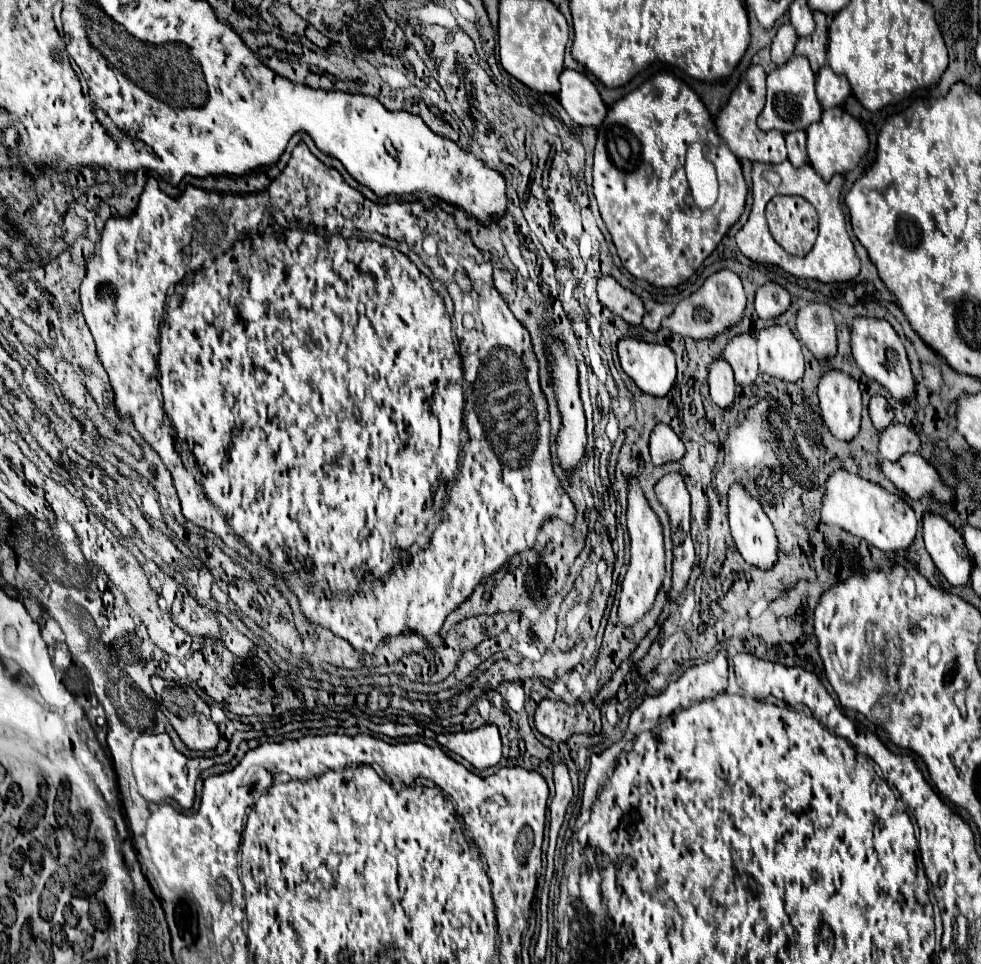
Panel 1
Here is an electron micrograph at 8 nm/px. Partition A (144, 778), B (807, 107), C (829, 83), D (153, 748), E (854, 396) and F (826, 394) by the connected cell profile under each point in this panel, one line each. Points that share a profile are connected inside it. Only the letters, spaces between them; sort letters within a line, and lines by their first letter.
A D
B
C
E F

